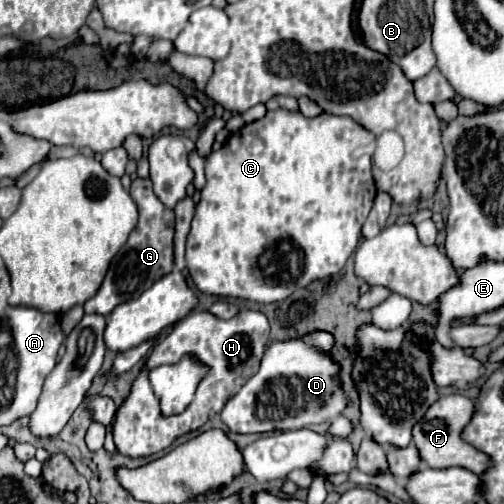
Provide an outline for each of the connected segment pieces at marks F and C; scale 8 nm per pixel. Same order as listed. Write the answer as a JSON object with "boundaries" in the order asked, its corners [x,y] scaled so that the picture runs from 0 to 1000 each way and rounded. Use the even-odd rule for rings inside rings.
{"boundaries":[[[[897,780],[885,788],[873,788],[869,800],[845,815],[841,831],[821,843],[821,879],[837,903],[837,915],[849,919],[857,931],[889,931],[889,927],[921,927],[944,942],[960,942],[976,927],[976,911],[925,879],[917,871],[921,847],[933,839],[937,823],[944,819],[944,804],[937,792],[921,788],[917,780]]],[[[532,220],[524,236],[460,264],[440,296],[409,319],[409,367],[369,478],[373,542],[393,577],[429,589],[552,601],[619,558],[675,542],[714,478],[714,454],[746,391],[734,308],[718,300],[734,280],[742,280],[742,268],[694,232],[639,224],[631,236],[607,236],[599,224],[579,220]],[[556,478],[575,478],[587,498],[520,526],[528,494],[552,490]]]]}

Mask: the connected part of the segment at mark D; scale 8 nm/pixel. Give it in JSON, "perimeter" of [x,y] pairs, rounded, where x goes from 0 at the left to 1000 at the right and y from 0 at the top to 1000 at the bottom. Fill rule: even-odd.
{"perimeter":[[[643,657],[615,661],[603,673],[540,681],[520,708],[516,736],[440,812],[440,839],[460,859],[528,859],[659,835],[687,808],[671,772],[671,724],[655,712],[659,685],[663,669]]]}

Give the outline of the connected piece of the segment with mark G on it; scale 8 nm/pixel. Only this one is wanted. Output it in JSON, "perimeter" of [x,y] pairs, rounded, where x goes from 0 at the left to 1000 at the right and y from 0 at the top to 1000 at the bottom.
{"perimeter":[[[274,351],[270,359],[262,359],[258,387],[274,407],[278,438],[274,438],[270,454],[258,462],[254,482],[226,510],[194,581],[167,601],[171,621],[214,625],[234,601],[250,601],[258,593],[270,593],[274,585],[282,585],[282,577],[290,577],[290,569],[298,569],[298,562],[313,558],[321,546],[337,542],[341,530],[345,530],[345,486],[341,486],[341,474],[345,474],[345,466],[341,466],[345,462],[345,419],[333,415],[306,387],[298,355],[278,355]]]}

